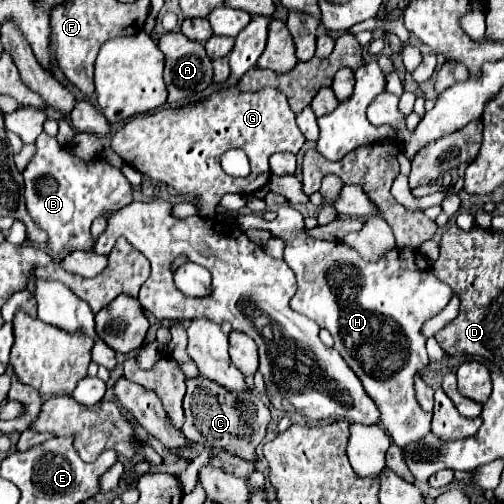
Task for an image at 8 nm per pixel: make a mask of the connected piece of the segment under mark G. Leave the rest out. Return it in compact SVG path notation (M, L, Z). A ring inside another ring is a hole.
M234 86L226 90L218 90L198 106L186 106L180 110L156 110L150 114L130 118L112 136L112 150L120 154L126 164L134 166L136 170L148 174L154 180L172 186L182 194L196 194L198 208L200 208L198 214L202 218L214 218L214 208L218 206L220 198L228 192L240 196L252 196L254 192L262 190L270 182L268 158L274 152L298 154L302 146L304 146L304 136L298 132L298 126L294 122L294 112L290 110L286 96L276 88L264 88L260 92L250 92L250 94L238 92ZM230 148L242 148L246 152L252 166L246 178L228 176L222 169L220 163L222 154L228 152Z

